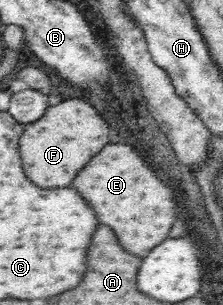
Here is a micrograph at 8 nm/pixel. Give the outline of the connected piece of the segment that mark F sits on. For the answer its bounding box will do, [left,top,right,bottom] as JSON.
[19,98,109,187]

